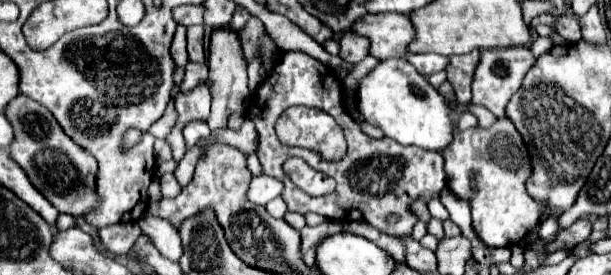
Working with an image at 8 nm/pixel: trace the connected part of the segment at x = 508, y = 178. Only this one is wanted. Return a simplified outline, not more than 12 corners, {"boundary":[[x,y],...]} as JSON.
{"boundary":[[510,118],[456,132],[448,188],[486,246],[514,246],[542,202]]}

